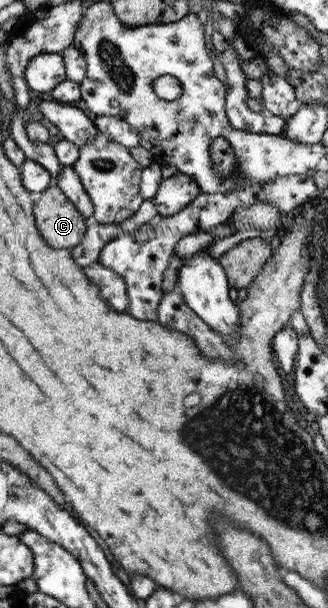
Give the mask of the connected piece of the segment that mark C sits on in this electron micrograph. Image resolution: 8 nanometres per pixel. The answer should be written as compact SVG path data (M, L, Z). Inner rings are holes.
M57 185L35 197L33 211L37 227L50 247L71 249L82 241L87 219Z

